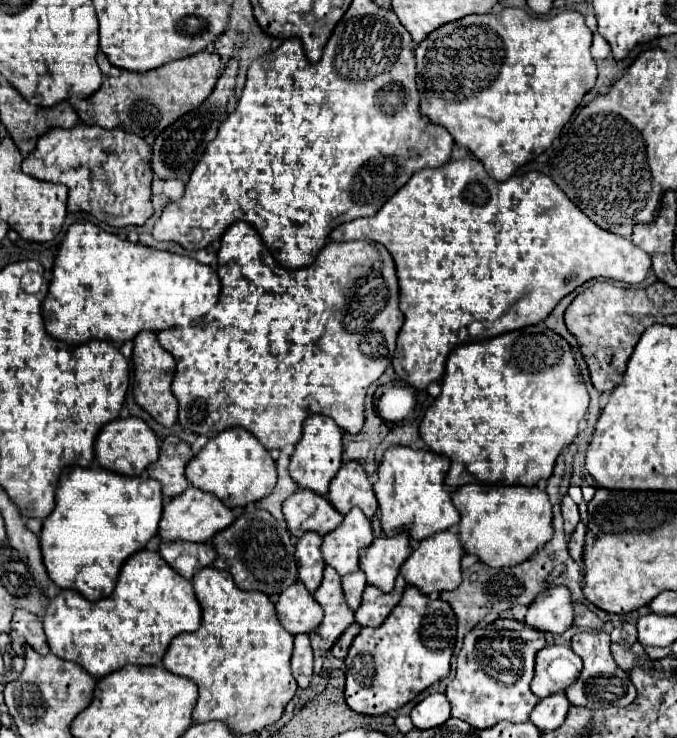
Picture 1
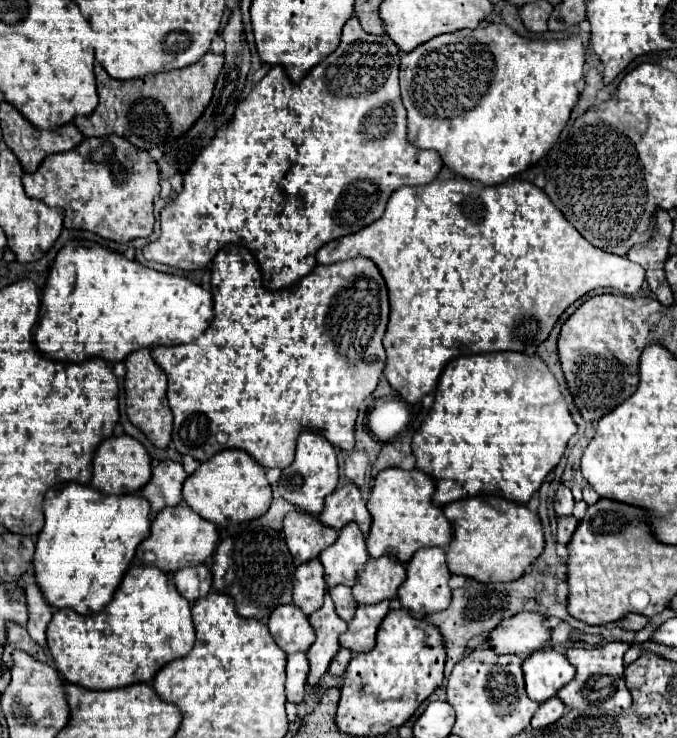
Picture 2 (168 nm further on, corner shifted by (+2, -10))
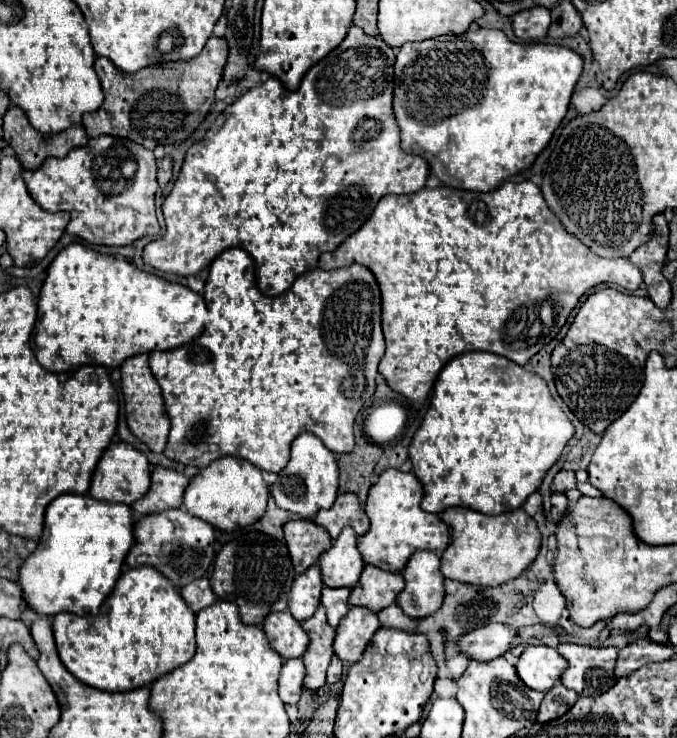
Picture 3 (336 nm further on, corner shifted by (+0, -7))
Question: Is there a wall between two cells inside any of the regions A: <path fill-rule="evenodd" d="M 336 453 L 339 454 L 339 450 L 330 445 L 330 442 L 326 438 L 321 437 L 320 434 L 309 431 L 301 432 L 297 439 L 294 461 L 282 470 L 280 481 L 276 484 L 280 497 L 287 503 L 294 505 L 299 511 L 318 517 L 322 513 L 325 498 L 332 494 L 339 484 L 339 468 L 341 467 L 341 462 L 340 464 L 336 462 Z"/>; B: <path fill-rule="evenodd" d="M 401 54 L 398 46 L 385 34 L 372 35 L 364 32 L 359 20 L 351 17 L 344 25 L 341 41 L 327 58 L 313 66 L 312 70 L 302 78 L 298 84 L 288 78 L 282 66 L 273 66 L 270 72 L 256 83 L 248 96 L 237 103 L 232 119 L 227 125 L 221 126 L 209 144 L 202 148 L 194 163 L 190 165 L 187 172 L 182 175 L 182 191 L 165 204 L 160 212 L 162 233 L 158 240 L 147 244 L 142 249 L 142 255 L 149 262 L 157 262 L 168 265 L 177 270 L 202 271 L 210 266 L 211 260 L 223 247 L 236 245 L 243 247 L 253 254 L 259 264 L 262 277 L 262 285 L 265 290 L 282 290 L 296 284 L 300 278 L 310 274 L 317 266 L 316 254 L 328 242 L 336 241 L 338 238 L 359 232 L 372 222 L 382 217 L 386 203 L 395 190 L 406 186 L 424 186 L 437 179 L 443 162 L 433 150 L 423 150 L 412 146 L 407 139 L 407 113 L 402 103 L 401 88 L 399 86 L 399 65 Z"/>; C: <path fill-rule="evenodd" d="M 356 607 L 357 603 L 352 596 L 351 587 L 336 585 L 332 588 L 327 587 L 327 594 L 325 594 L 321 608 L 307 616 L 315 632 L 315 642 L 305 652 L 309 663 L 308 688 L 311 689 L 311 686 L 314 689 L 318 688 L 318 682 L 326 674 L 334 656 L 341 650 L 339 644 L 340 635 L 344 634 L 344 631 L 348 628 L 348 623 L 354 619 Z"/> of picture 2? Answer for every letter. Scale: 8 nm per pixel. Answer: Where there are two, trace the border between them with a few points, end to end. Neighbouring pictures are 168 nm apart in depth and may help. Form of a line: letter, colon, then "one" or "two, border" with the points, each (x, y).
A: one
B: one
C: two, border (327, 593), (332, 600), (335, 611), (347, 623)

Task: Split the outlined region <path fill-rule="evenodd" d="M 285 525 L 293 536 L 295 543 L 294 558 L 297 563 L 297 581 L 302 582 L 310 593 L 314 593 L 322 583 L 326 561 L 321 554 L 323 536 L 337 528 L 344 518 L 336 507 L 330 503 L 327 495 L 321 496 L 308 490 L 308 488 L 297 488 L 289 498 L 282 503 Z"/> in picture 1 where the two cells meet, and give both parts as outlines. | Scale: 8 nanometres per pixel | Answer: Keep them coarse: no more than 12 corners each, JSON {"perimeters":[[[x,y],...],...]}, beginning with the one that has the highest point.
{"perimeters":[[[301,487],[284,500],[285,525],[294,540],[308,531],[324,536],[344,515]],[[323,536],[298,537],[294,558],[297,581],[310,593],[322,583],[326,561]]]}

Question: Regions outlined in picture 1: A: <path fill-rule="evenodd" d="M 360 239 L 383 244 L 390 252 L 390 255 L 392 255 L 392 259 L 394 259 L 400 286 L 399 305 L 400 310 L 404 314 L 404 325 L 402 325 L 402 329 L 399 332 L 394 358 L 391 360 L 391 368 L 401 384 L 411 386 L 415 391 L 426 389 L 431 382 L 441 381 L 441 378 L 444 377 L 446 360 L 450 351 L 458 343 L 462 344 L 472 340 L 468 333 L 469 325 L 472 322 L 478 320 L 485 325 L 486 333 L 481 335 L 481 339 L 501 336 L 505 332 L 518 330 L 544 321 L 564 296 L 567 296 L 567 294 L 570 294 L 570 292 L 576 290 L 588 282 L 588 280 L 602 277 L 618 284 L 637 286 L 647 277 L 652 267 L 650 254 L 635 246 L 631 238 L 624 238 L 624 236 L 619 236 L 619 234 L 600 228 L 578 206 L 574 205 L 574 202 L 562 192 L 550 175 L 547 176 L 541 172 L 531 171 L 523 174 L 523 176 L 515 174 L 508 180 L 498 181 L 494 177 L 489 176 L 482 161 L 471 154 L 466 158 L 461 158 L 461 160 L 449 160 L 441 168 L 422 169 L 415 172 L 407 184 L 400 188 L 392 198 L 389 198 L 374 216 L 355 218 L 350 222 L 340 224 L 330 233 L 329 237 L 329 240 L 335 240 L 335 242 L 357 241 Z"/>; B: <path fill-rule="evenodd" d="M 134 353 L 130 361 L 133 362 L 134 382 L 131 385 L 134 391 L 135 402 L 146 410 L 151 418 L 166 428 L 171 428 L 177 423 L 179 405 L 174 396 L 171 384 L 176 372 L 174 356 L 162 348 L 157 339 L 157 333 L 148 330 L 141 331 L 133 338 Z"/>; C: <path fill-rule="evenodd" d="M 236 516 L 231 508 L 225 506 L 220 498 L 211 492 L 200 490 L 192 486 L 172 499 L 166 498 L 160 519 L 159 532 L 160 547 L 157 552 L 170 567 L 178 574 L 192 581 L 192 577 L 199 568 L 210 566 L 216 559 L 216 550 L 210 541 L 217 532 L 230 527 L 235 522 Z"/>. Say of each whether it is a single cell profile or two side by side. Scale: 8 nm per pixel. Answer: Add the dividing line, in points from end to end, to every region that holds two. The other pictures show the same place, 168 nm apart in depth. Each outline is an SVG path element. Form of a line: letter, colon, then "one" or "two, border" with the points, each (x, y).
A: one
B: one
C: two, border (161, 541), (182, 539), (209, 542)

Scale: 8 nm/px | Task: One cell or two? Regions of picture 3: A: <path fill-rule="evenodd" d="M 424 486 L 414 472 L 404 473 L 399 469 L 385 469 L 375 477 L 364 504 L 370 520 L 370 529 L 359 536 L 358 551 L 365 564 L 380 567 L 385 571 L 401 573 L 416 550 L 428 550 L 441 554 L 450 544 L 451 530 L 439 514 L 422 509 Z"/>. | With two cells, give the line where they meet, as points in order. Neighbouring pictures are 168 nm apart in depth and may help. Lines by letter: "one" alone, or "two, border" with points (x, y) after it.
A: one

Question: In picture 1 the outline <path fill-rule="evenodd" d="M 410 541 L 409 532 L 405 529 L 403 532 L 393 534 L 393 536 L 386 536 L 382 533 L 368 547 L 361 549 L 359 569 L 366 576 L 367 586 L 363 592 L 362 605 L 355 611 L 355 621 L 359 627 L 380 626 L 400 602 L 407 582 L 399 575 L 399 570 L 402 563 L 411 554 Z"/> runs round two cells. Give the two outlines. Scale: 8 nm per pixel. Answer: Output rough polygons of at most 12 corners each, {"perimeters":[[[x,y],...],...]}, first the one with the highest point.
{"perimeters":[[[375,538],[359,555],[367,584],[390,592],[411,538]],[[407,582],[390,592],[367,584],[355,611],[359,627],[380,626],[398,605]]]}

